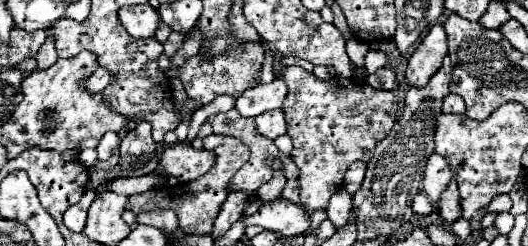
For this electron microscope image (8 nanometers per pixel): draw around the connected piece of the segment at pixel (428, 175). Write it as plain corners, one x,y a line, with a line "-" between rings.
433,153
427,161
425,177
423,177
423,191
429,195
433,205
439,203
439,197
441,197
443,189
447,189
449,181
451,181
451,171
449,171
447,161
441,155

